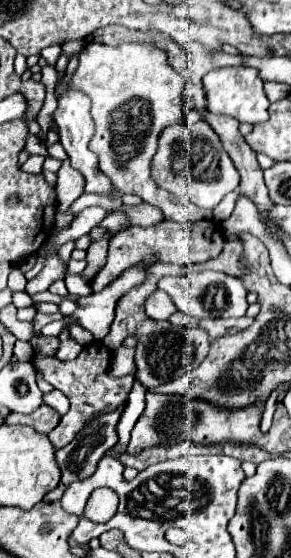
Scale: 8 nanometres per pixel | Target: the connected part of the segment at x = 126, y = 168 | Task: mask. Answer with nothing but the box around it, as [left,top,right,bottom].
[70,43,212,221]

